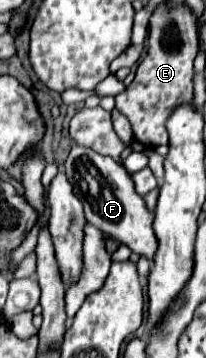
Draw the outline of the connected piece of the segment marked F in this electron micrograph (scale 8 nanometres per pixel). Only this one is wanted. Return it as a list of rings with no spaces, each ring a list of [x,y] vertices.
[[[73,145],[67,161],[65,161],[67,181],[73,185],[75,197],[83,203],[85,219],[111,235],[119,243],[131,247],[137,255],[147,255],[149,261],[157,251],[157,239],[153,233],[153,211],[147,209],[145,199],[135,193],[135,185],[127,169],[109,155],[101,155],[89,147]]]

